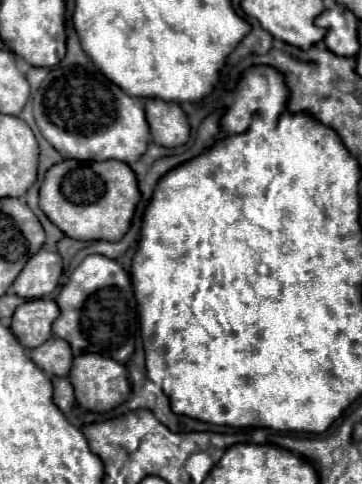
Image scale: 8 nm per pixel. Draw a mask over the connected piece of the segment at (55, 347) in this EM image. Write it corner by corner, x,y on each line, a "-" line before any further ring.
48,338
42,346
30,350
30,358
52,376
68,376
72,366
72,350
66,340

